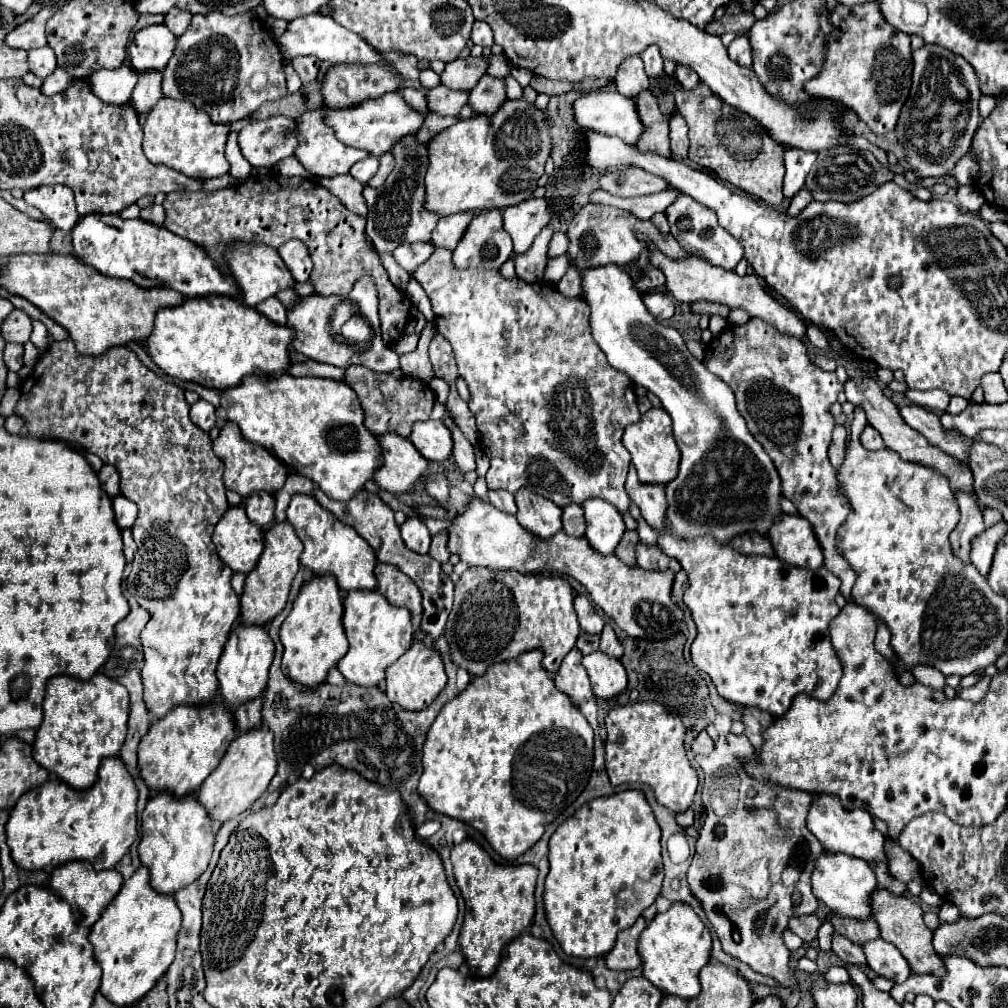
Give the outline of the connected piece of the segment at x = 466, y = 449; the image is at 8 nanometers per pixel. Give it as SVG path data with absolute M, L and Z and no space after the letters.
M450 413L444 415L442 419L450 431L452 431L452 437L454 437L454 449L452 449L452 455L456 459L456 465L462 473L468 473L468 471L474 471L476 469L476 461L474 461L474 449L472 449L472 443L466 441L466 437L462 435L462 431L452 423L450 419Z

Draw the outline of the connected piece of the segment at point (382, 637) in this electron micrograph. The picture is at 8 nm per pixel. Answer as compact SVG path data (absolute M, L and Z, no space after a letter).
M350 591L344 599L344 629L350 643L348 653L338 661L338 669L348 683L376 687L384 679L388 665L396 663L412 645L410 611L390 605L378 591Z

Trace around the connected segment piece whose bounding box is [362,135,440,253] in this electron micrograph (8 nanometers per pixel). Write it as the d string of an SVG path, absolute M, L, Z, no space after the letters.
M416 135L402 137L394 149L396 167L388 175L382 189L364 189L362 195L368 205L368 225L366 233L372 237L374 247L378 253L392 253L402 243L416 243L416 241L430 241L430 233L438 223L438 213L430 213L424 207L424 175L428 165L428 143L420 143Z

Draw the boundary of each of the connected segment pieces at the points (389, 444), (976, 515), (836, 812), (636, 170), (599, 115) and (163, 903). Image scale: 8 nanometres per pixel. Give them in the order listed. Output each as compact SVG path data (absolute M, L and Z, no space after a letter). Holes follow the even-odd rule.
M388 433L378 437L382 447L382 467L376 471L374 481L380 485L380 489L390 493L408 493L414 489L416 481L424 479L428 475L428 461L416 451L416 447L396 435Z
M956 491L956 499L960 505L960 521L958 521L956 529L950 533L950 543L952 543L954 555L958 559L970 561L970 545L972 545L974 537L978 537L978 533L982 533L982 529L984 529L982 509L970 495L966 495L962 491Z
M820 795L818 801L810 807L808 829L818 837L822 847L830 853L846 853L852 857L866 859L868 863L874 863L874 861L888 863L886 841L890 839L874 827L874 817L864 809L844 809L840 799L834 795ZM818 805L824 805L824 811L820 811Z
M626 167L626 169L614 169L606 171L598 185L602 191L616 195L616 197L638 197L638 195L650 195L658 193L668 187L668 183L652 173L646 173L640 167Z
M592 91L574 101L574 113L580 125L598 129L598 133L606 133L608 137L618 137L626 145L636 145L644 133L636 101L620 93Z
M140 867L124 881L118 897L110 901L102 917L92 925L90 941L94 945L94 957L102 967L100 991L118 1007L130 1005L146 995L166 973L176 951L182 913L174 895L158 895L148 877L150 873Z

